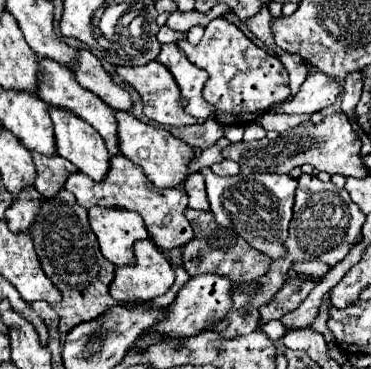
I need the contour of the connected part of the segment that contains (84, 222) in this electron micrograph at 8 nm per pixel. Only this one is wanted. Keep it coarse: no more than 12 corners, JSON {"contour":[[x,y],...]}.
{"contour":[[61,189],[29,237],[61,335],[117,301],[87,211]]}

